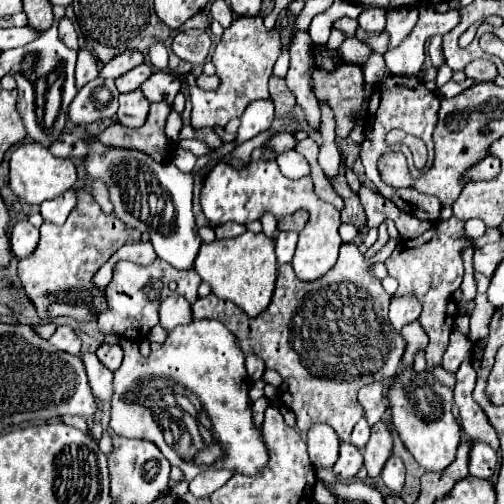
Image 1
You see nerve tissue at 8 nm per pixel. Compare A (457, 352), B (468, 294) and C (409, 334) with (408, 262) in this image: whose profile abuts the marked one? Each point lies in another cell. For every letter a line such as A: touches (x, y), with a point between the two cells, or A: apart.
A: touches (447, 346)
B: touches (463, 267)
C: touches (425, 332)

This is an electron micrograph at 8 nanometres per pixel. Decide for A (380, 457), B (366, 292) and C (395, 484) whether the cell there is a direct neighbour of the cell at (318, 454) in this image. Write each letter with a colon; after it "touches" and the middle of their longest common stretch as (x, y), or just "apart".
A: apart
B: touches (329, 426)
C: apart

